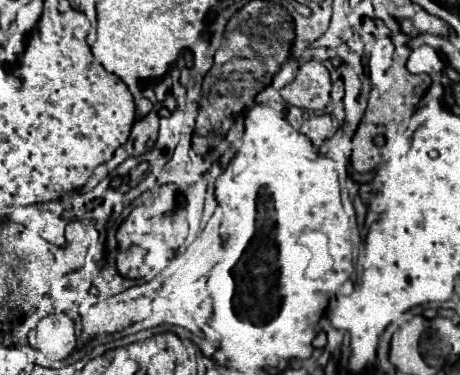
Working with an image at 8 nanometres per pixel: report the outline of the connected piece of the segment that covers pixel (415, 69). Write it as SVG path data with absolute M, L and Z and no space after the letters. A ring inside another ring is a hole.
M420 46L420 48L412 50L406 66L412 74L436 74L442 70L444 60L440 58L440 54L434 48Z

